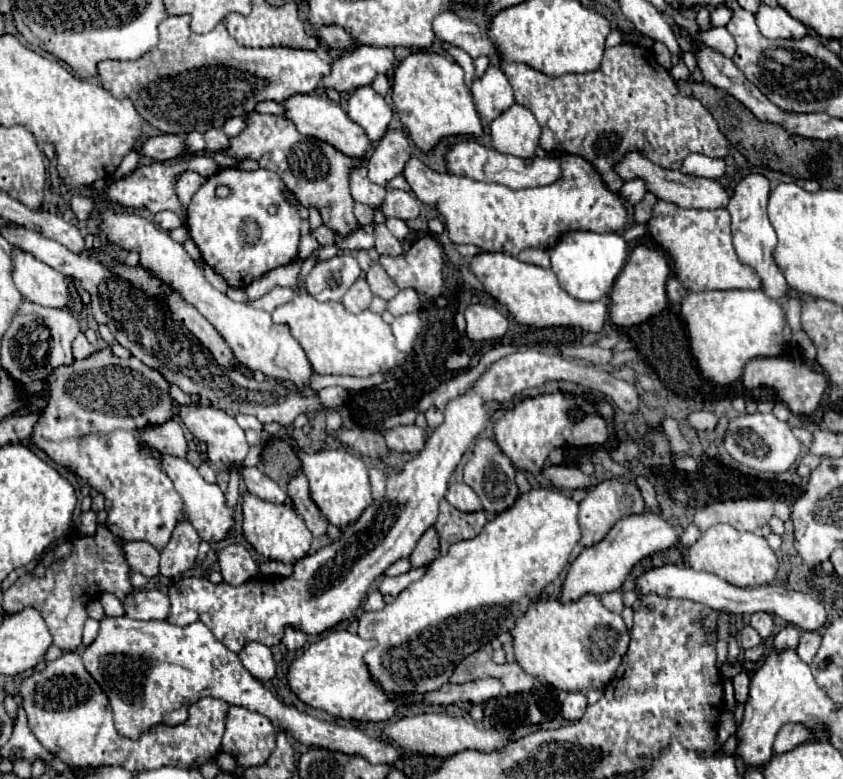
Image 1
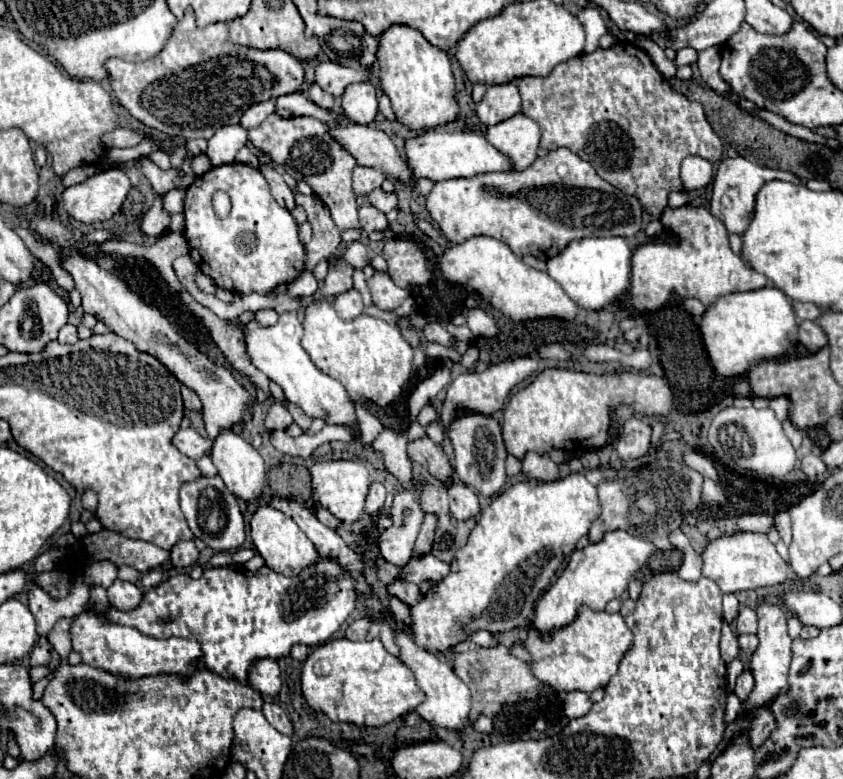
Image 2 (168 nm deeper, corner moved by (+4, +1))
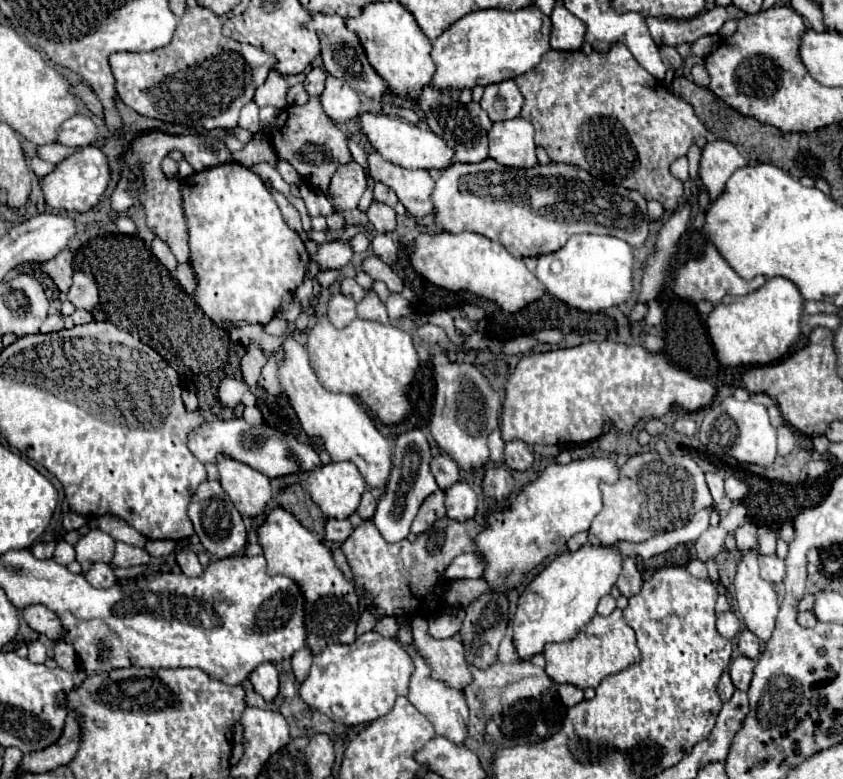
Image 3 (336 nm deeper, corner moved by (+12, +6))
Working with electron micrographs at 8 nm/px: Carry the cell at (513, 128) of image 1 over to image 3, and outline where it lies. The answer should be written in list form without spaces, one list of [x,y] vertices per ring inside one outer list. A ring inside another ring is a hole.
[[[522,117],[494,123],[490,133],[490,157],[506,167],[528,169],[538,165],[534,127]]]

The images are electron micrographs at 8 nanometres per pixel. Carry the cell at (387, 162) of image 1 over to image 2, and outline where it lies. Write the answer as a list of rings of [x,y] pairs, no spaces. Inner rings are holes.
[[[356,166],[354,168],[354,192],[356,194],[368,194],[374,188],[380,188],[386,176],[378,168],[366,168],[366,166]]]

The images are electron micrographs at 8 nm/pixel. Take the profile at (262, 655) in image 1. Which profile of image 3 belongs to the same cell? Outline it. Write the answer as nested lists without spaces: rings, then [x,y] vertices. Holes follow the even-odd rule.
[[[264,663],[260,665],[252,675],[250,681],[254,685],[254,689],[264,697],[264,701],[274,701],[278,695],[278,671],[272,663]]]

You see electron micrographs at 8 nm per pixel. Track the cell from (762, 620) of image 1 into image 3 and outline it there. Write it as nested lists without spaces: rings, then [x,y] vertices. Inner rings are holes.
[[[726,611],[722,615],[718,615],[716,619],[716,631],[726,637],[726,639],[734,639],[740,633],[740,621],[734,615],[734,611]]]

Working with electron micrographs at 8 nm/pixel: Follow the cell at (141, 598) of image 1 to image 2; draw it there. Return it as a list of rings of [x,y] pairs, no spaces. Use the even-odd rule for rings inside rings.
[[[116,580],[110,588],[108,588],[108,600],[116,610],[122,612],[130,612],[132,608],[138,608],[144,600],[144,592],[130,582],[122,582]]]

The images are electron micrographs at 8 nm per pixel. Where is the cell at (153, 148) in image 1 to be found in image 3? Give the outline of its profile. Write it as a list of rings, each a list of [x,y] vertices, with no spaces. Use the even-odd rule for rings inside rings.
[[[74,115],[72,119],[66,119],[60,129],[56,131],[56,141],[60,145],[68,147],[80,147],[80,145],[92,145],[98,139],[98,129],[88,117]]]

